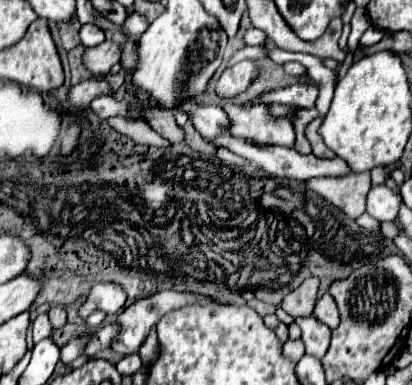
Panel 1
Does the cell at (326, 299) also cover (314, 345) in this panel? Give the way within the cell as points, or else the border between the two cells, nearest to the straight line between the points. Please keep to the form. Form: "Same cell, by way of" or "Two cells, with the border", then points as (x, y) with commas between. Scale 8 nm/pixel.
Two cells, with the border (313, 314), (314, 317), (316, 317), (316, 319), (319, 319), (322, 323), (325, 323), (332, 330)

